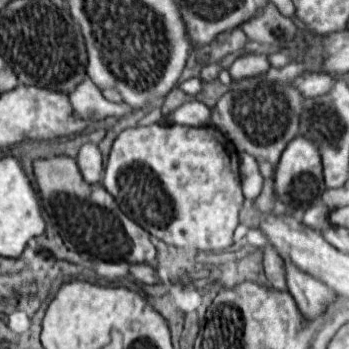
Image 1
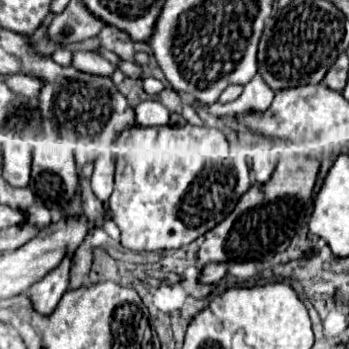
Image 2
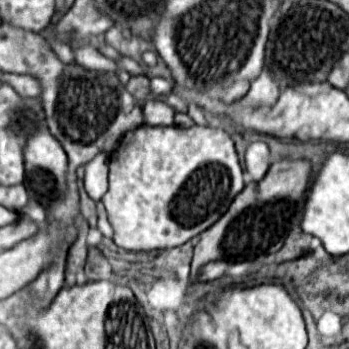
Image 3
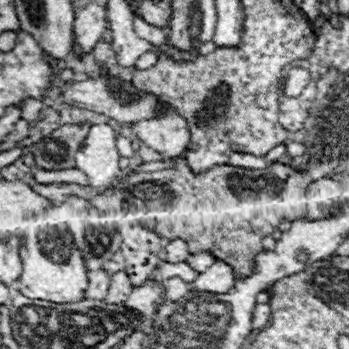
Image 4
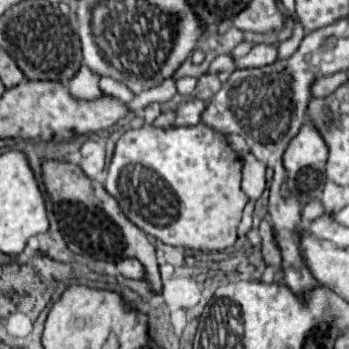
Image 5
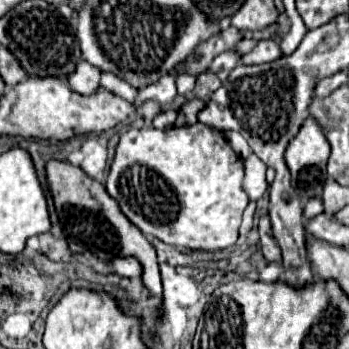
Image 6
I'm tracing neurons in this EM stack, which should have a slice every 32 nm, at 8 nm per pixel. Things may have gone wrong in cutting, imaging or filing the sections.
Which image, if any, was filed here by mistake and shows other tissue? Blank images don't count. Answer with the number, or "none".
4

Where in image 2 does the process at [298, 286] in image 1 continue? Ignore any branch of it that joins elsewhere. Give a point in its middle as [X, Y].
[46, 295]

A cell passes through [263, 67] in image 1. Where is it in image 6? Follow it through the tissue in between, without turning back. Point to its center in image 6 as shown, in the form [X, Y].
[265, 52]

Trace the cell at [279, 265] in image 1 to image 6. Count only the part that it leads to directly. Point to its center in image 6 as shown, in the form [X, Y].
[270, 250]

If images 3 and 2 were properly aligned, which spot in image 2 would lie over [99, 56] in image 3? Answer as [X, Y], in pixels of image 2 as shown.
[93, 56]

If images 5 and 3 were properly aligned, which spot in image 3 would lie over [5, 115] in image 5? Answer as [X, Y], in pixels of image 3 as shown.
[343, 115]

